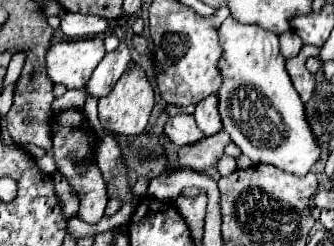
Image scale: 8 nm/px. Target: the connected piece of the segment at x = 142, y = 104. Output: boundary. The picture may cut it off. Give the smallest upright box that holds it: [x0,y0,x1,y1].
[99,64,155,136]

